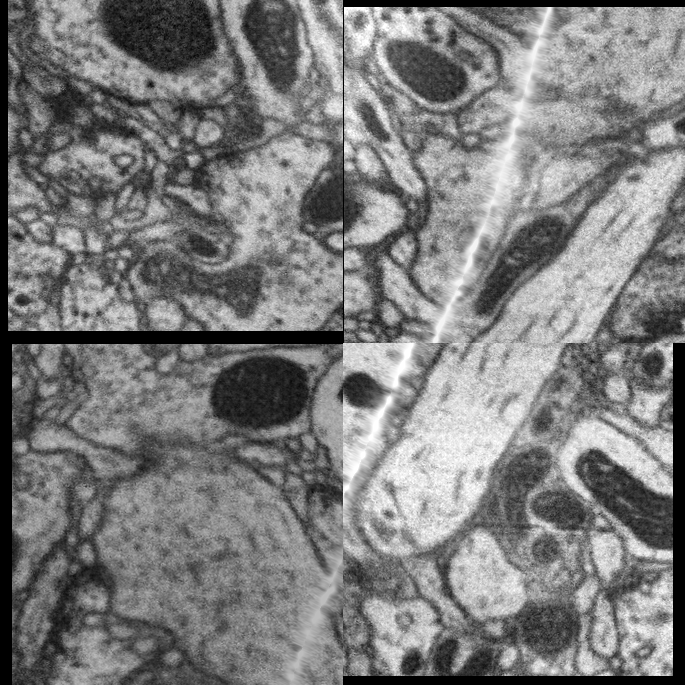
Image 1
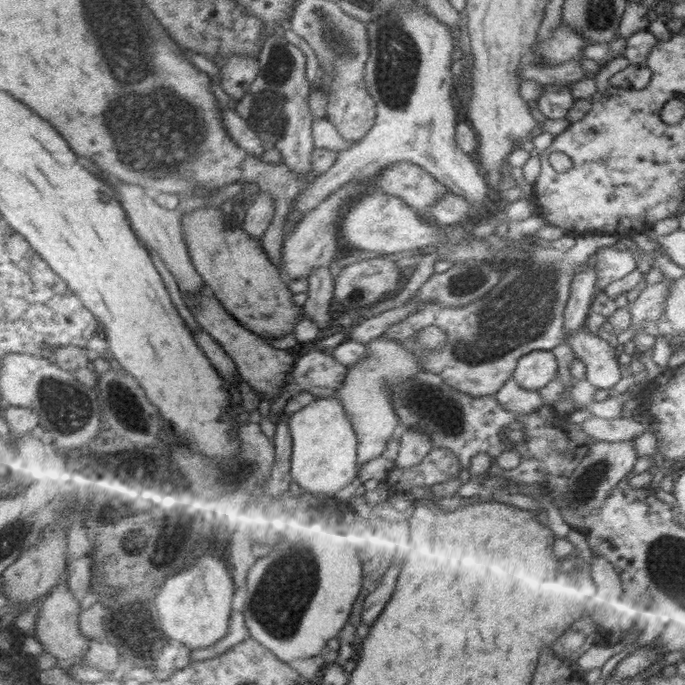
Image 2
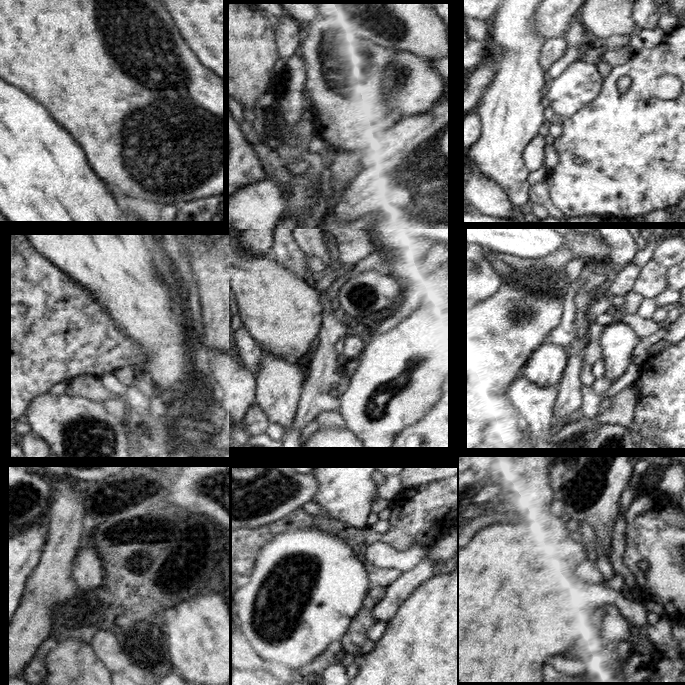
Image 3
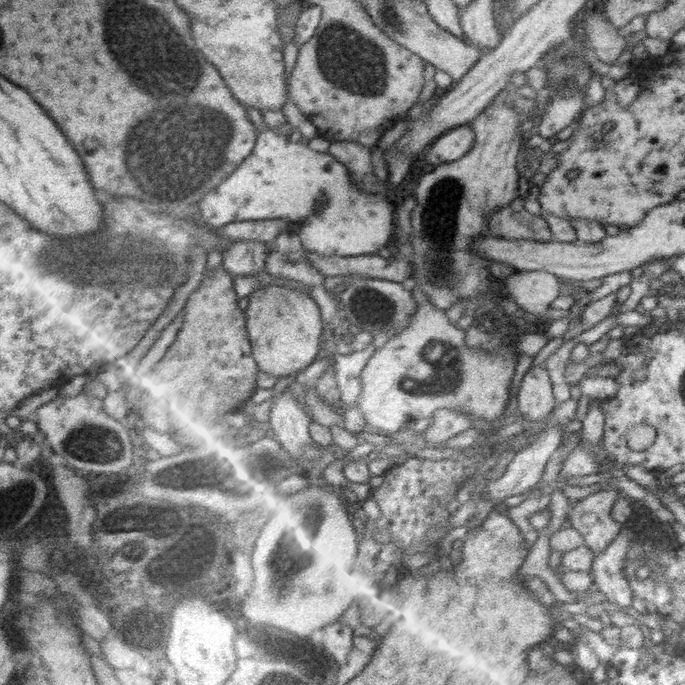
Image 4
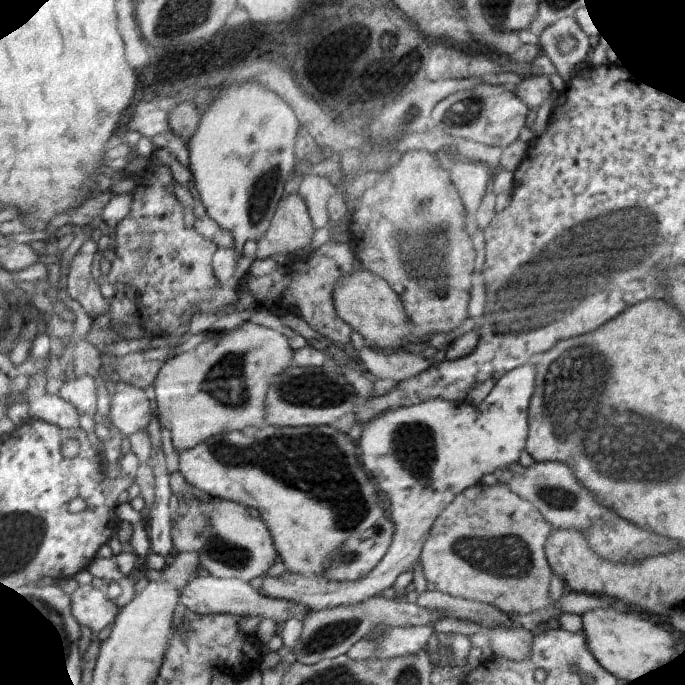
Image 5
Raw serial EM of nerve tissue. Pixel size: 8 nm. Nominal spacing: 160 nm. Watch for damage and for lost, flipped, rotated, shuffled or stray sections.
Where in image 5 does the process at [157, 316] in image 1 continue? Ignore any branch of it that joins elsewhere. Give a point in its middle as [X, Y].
[128, 410]

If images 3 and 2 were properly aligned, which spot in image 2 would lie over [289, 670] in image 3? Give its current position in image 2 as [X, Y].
[297, 655]

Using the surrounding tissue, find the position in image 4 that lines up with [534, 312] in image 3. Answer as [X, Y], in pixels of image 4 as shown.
[521, 323]

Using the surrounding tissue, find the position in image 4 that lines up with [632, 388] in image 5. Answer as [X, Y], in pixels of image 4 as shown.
[135, 121]

